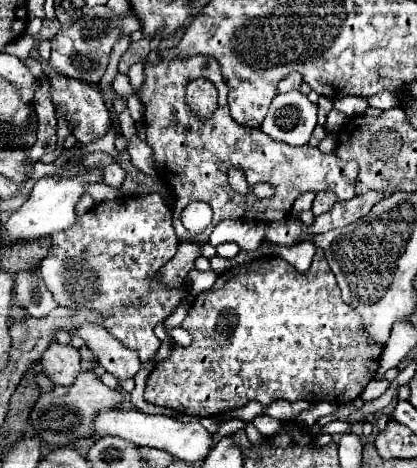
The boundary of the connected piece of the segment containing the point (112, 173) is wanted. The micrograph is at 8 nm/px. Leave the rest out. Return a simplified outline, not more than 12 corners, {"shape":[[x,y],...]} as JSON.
{"shape":[[112,162],[104,168],[104,182],[120,188],[126,170]]}

